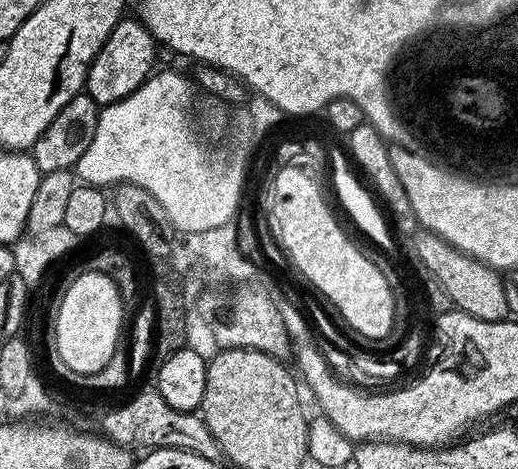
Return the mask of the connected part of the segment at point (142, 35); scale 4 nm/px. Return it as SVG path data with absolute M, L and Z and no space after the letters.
M121 19L92 60L88 72L86 91L96 101L97 106L113 105L115 101L121 101L122 98L138 91L138 87L142 87L157 68L156 49L158 50L158 42L153 39L152 33L144 26L143 21Z

